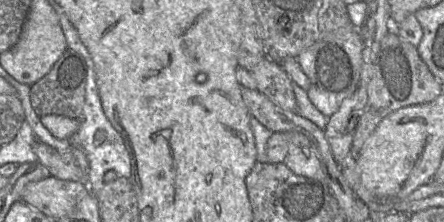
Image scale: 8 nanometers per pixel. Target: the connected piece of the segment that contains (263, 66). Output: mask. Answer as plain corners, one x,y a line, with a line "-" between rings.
265,57
250,72
257,82
257,90
281,108
296,112
293,81
281,64

